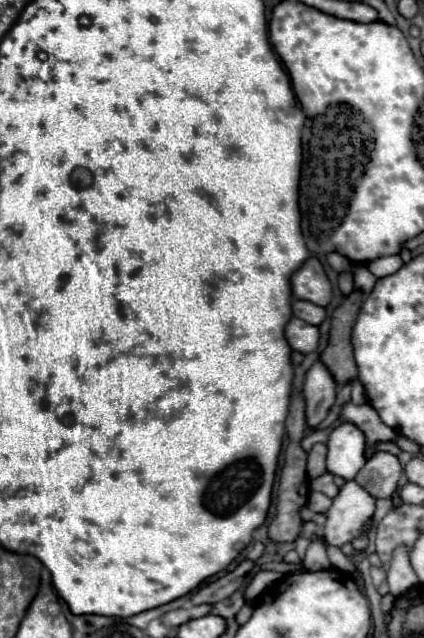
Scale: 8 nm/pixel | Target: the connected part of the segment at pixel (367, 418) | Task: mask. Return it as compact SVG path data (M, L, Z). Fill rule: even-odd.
M347 403L347 405L341 409L339 417L355 423L355 425L367 435L367 441L369 441L369 443L395 441L395 439L399 437L397 431L393 431L391 427L387 427L385 423L381 423L381 417L377 415L377 411L375 411L369 403L363 403L363 405Z

